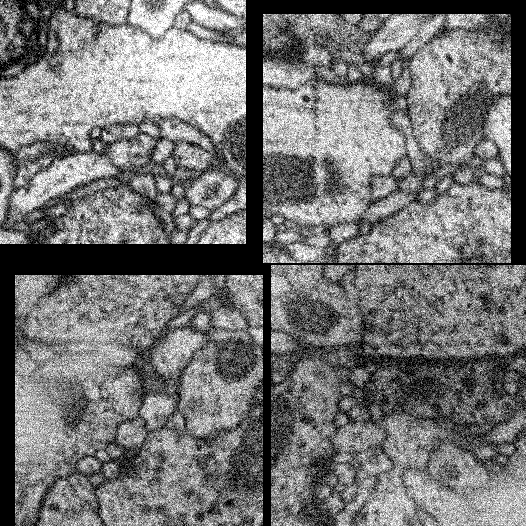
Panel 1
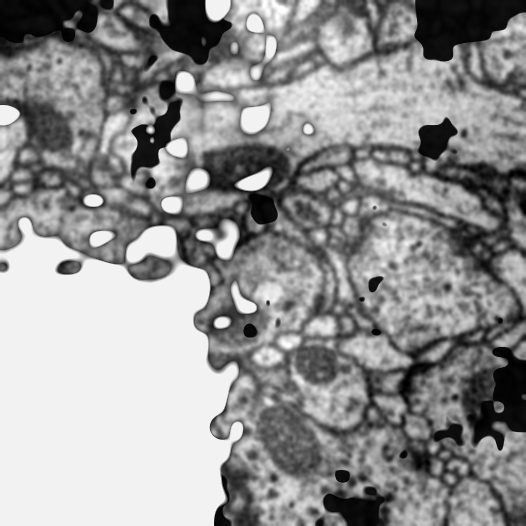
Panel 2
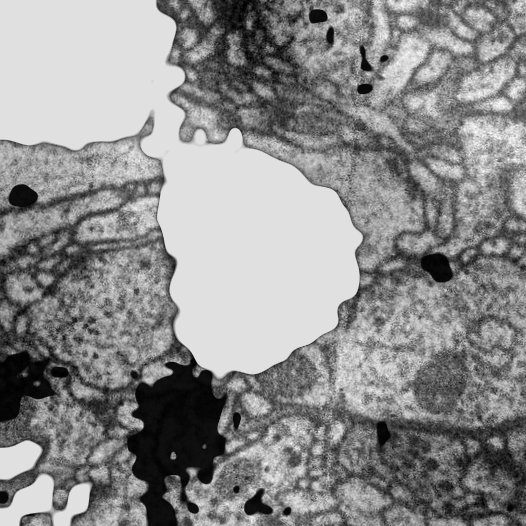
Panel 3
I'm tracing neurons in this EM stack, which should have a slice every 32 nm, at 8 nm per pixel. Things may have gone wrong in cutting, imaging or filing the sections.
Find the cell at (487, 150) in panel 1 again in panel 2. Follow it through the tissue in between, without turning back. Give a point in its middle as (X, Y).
(26, 156)

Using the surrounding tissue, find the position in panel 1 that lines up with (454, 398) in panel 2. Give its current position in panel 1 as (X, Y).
(93, 402)

